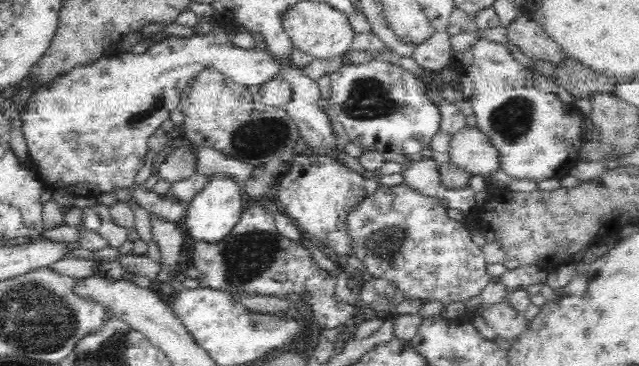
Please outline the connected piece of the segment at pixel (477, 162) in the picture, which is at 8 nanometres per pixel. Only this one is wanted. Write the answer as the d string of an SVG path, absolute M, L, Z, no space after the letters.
M477 127L461 129L451 137L448 151L451 162L457 163L471 175L491 175L501 171L501 154L493 145L492 138Z

